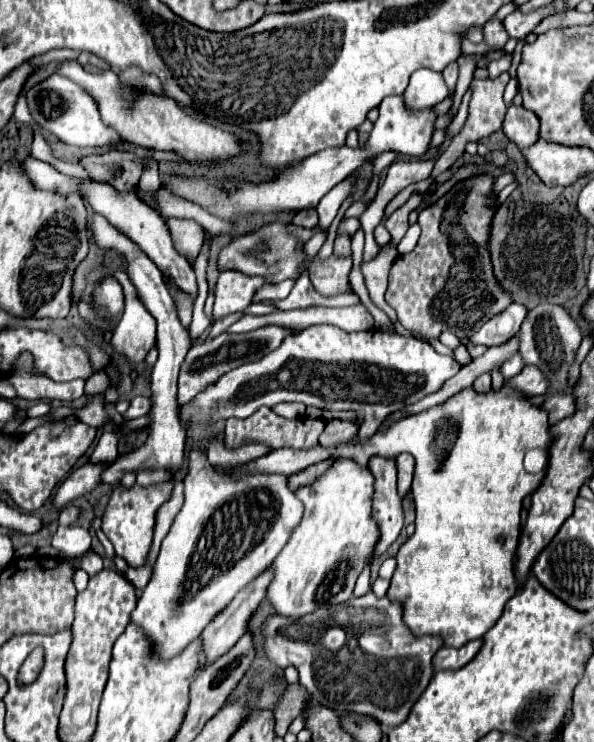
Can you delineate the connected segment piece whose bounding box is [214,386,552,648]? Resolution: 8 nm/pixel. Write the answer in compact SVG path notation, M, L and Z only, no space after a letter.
M504 386L500 392L490 390L488 394L478 394L476 390L466 388L452 396L444 406L434 406L416 416L408 416L386 432L376 432L366 442L358 442L354 438L344 446L330 450L316 446L312 448L312 452L280 448L256 460L240 464L230 472L226 468L214 468L214 472L234 478L252 472L290 476L330 456L352 458L360 468L366 468L372 456L396 458L400 452L412 454L416 458L416 472L411 485L416 509L415 530L398 550L398 566L386 596L388 600L402 604L402 620L410 628L414 638L440 636L444 646L460 648L466 642L480 638L498 620L506 602L516 594L512 560L520 536L522 500L524 496L532 494L544 478L544 472L526 472L522 460L524 454L532 448L548 448L548 440L552 440L548 430L548 412L526 402L524 394L514 392L508 386Z

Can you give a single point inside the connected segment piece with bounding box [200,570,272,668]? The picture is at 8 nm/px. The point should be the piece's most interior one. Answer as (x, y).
(228, 626)

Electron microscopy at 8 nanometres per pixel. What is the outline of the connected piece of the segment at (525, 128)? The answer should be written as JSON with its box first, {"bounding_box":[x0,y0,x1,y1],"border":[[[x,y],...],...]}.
{"bounding_box":[502,106,540,148],"border":[[[510,106],[502,124],[504,134],[516,142],[520,148],[530,148],[538,142],[540,118],[522,106]]]}

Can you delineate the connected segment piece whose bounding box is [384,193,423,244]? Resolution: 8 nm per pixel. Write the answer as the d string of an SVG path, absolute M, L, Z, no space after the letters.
M413 193L408 201L385 221L385 227L391 234L391 240L398 244L409 228L408 216L422 203L423 194Z

